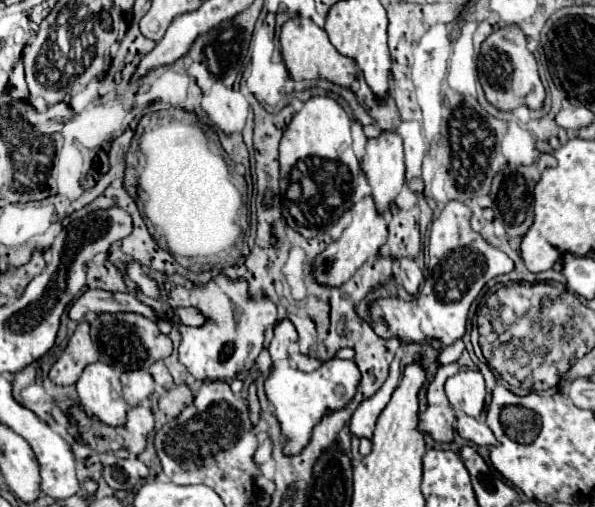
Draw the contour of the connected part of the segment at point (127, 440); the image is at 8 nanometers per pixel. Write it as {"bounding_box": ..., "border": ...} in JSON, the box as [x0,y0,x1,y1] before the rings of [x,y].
{"bounding_box":[70,406,154,454],"border":[[[144,406],[130,408],[128,422],[120,428],[112,428],[88,418],[82,408],[74,408],[70,414],[76,420],[78,440],[84,440],[96,452],[114,452],[126,448],[128,452],[140,454],[146,448],[148,434],[154,430],[154,416]]]}

